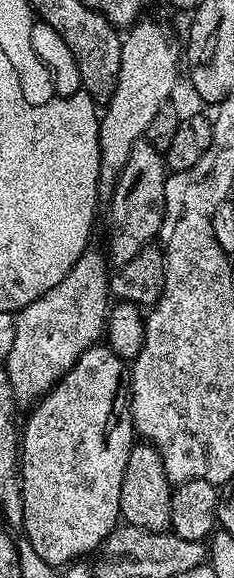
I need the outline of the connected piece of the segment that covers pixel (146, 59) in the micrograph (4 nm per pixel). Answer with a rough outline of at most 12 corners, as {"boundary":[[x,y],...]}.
{"boundary":[[158,20],[122,36],[98,122],[99,197],[178,84],[180,48]]}

